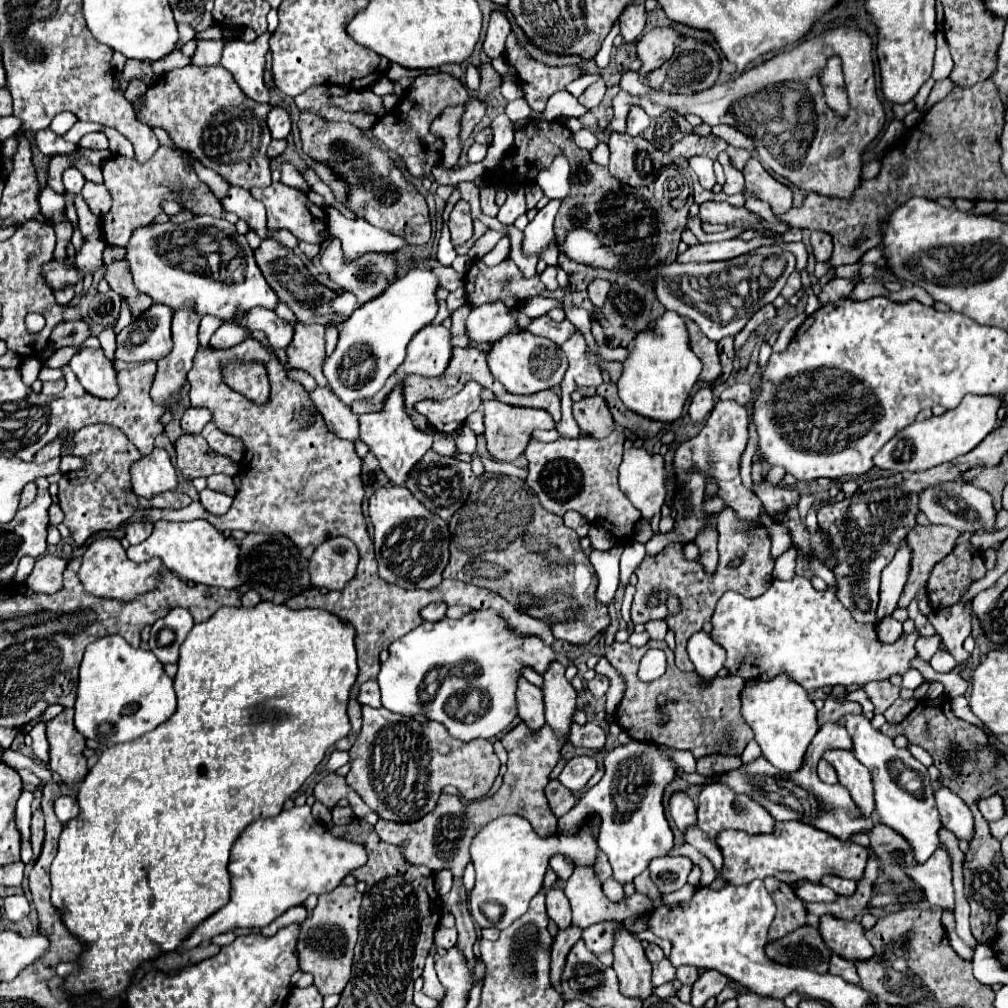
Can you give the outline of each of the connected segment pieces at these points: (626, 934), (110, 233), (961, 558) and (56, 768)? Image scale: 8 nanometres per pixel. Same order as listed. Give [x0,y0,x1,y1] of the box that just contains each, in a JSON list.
[[613,924,653,1000],[101,148,223,248],[927,542,985,610],[47,708,87,786]]

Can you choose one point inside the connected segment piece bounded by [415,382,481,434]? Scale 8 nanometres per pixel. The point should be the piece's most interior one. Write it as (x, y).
(447, 416)

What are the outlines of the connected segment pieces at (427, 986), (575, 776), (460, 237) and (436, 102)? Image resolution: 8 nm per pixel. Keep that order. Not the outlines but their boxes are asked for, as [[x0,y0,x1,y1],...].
[[423,958,443,1000],[559,756,597,792],[449,200,473,246],[371,72,487,178]]

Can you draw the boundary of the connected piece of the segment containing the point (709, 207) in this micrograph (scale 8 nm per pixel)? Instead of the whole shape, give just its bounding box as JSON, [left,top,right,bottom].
[699,200,759,226]

